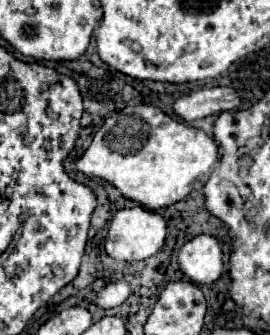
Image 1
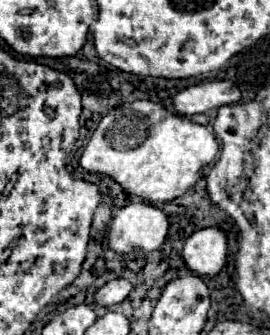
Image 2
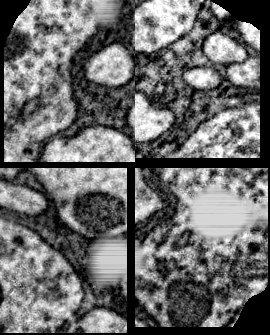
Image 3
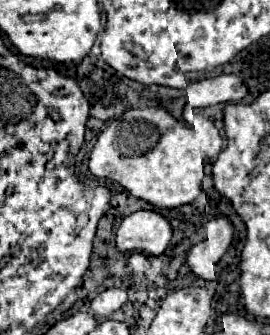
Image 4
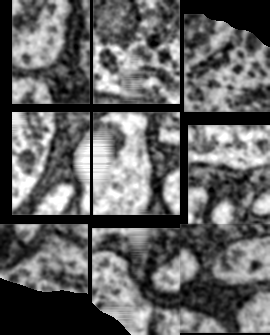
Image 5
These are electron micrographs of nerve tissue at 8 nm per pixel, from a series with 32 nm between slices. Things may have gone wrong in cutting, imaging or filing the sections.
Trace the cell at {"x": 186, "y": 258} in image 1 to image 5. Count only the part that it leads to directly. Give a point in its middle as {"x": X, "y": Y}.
{"x": 182, "y": 265}

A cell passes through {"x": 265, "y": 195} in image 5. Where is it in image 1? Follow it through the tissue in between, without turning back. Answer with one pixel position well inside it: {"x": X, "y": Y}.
{"x": 114, "y": 296}

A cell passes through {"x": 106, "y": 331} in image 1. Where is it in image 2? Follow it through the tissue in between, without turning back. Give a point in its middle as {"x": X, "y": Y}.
{"x": 112, "y": 328}

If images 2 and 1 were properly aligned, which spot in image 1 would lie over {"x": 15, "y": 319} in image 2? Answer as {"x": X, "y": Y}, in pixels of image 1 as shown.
{"x": 12, "y": 318}

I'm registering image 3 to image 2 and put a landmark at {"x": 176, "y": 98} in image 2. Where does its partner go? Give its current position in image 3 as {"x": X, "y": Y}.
{"x": 44, "y": 212}

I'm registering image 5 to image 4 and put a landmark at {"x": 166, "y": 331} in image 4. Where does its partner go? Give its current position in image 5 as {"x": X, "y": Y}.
{"x": 266, "y": 252}

